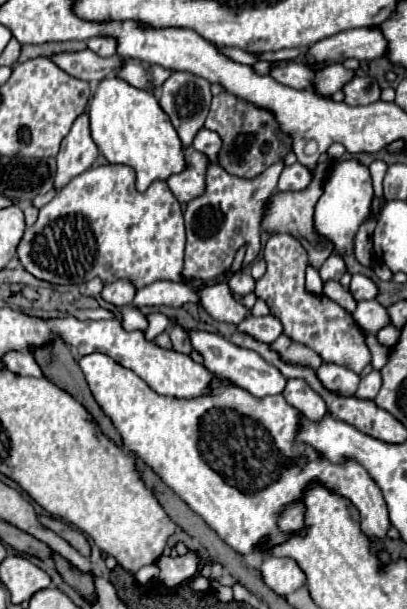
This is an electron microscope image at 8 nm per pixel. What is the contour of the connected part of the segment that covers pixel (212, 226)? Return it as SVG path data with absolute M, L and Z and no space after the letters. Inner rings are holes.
M279 160L271 164L263 174L253 180L231 178L225 170L211 164L207 170L205 194L191 200L185 208L185 264L181 270L181 280L191 284L195 280L211 280L231 268L237 250L245 244L255 242L255 252L259 246L259 214L263 214L263 202L275 192L279 174L285 162Z

